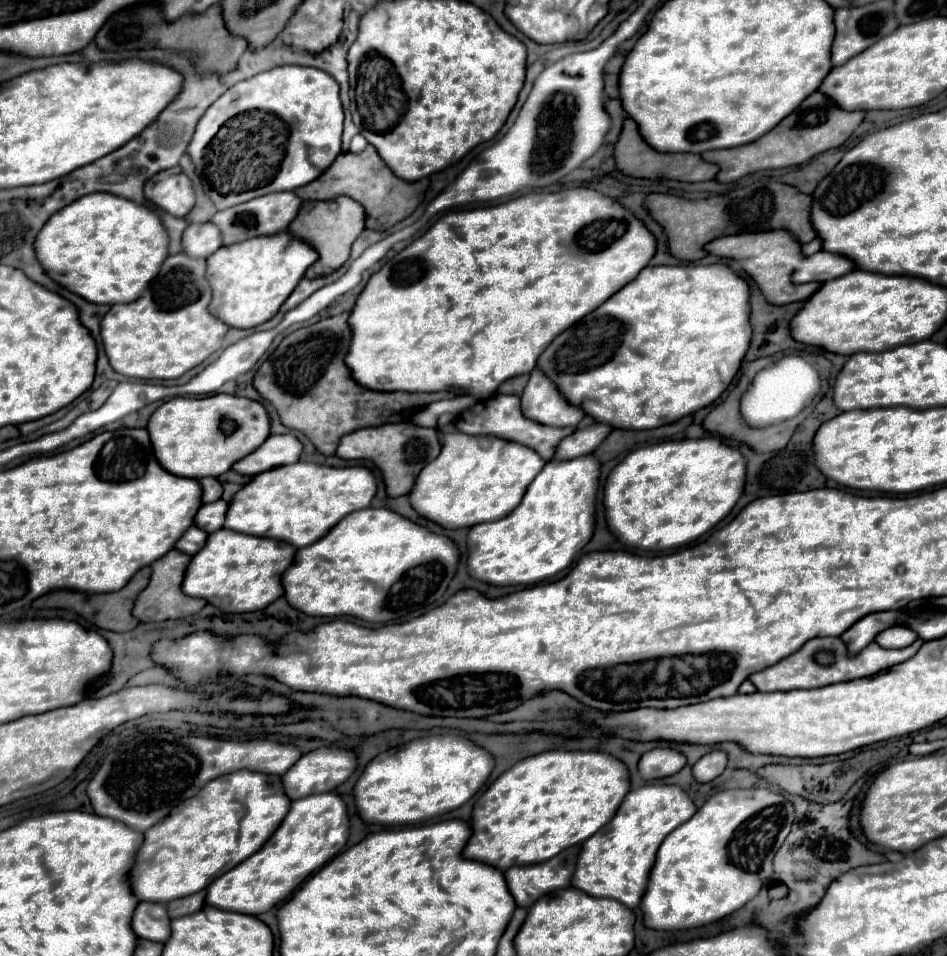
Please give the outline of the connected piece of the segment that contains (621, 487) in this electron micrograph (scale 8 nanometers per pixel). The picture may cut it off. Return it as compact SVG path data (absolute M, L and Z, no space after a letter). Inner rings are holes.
M718 439L664 441L630 451L606 477L604 517L610 533L626 547L642 551L670 551L694 543L720 523L736 505L744 489L746 463L738 449L722 445Z

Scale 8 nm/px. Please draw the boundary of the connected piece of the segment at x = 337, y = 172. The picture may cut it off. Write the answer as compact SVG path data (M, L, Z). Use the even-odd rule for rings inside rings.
M368 145L362 153L340 153L326 173L322 173L318 179L314 179L312 183L304 187L298 187L296 195L302 197L304 201L306 199L326 201L326 199L334 199L336 195L350 195L352 199L364 205L366 215L368 215L366 227L376 229L376 231L386 231L388 227L394 227L398 221L414 213L414 209L420 205L424 197L424 191L428 189L428 183L430 179L410 183L410 181L396 177L388 169L388 165L380 159L378 151L372 145Z

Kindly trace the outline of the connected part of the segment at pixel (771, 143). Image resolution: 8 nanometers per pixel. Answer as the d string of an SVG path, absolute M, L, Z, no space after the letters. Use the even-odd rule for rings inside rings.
M814 91L786 119L782 119L778 123L778 127L774 127L770 133L762 135L762 139L756 139L754 143L748 143L748 145L742 145L736 149L708 151L702 155L702 159L720 167L718 175L714 177L718 183L730 183L730 181L736 181L754 171L800 165L822 151L840 147L852 135L852 131L860 125L862 119L864 119L862 111L852 111L852 113L842 111L826 95Z

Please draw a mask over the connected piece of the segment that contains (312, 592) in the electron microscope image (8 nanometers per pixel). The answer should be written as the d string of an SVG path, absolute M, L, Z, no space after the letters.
M362 509L346 515L318 543L298 549L292 565L282 573L284 597L296 611L310 617L356 617L368 623L390 623L410 611L440 599L458 567L458 549L444 537L404 519L388 509Z

